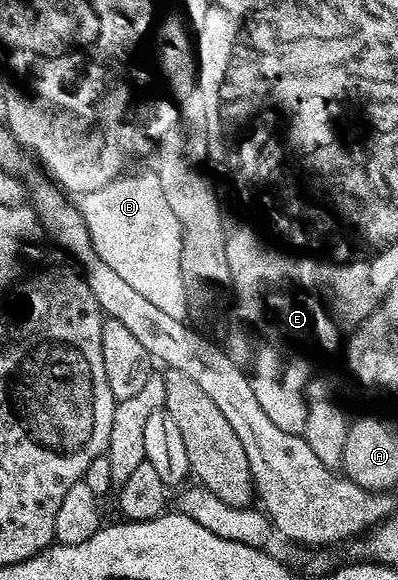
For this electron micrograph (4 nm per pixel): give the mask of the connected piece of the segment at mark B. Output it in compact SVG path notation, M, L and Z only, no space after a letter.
M154 170L144 175L124 174L109 185L101 185L101 189L93 189L93 193L78 196L77 206L81 217L85 217L85 225L89 229L89 237L105 265L111 266L124 281L129 281L137 293L149 297L153 305L159 306L164 313L172 317L186 320L189 296L187 286L181 273L181 253L183 252L183 230L181 221L173 214L169 201L165 201L165 193L161 193L161 177Z

